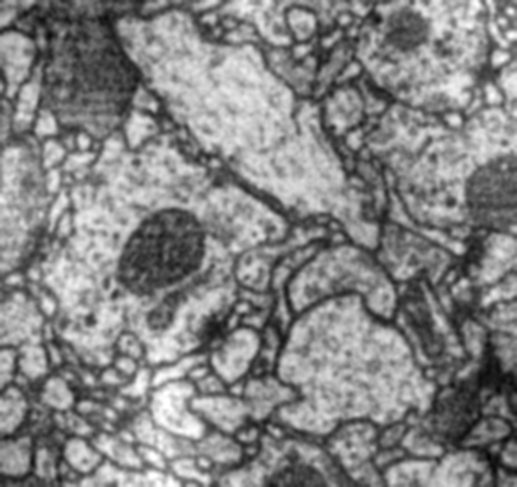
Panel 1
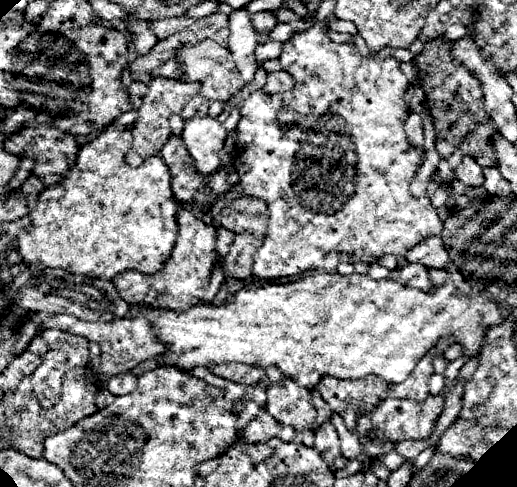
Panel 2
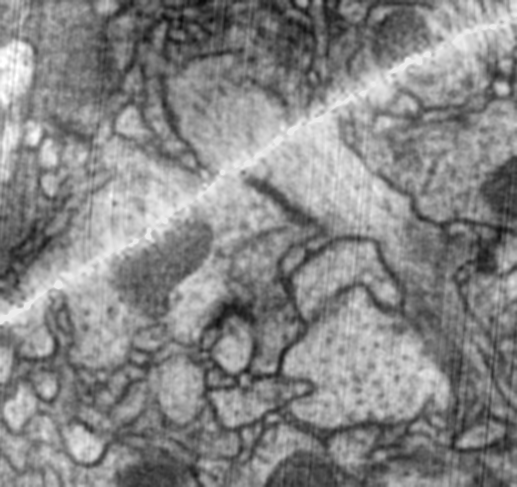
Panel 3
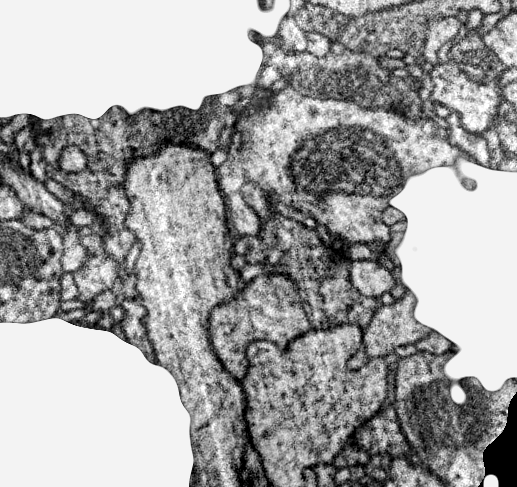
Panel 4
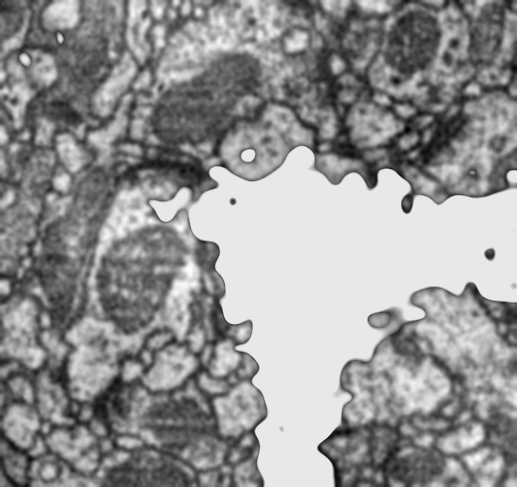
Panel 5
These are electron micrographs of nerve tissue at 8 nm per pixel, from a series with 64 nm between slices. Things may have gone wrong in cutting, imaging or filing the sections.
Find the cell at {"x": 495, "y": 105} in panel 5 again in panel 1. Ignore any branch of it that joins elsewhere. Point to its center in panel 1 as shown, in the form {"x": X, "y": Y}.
{"x": 492, "y": 175}

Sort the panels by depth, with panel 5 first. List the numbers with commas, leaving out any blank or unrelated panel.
5, 4, 3, 2, 1

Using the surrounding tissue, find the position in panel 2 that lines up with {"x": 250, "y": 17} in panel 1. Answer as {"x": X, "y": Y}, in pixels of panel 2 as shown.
{"x": 418, "y": 404}

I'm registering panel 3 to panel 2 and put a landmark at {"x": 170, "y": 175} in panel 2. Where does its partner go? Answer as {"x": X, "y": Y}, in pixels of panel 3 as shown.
{"x": 286, "y": 348}

